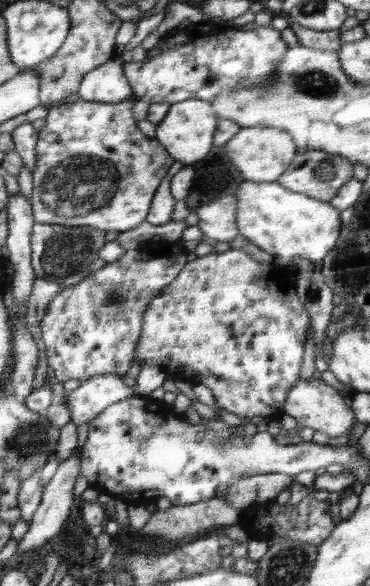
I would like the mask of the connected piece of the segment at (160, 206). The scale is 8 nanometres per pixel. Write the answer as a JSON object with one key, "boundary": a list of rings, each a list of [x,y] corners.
{"boundary":[[[175,160],[169,167],[167,175],[162,180],[154,194],[154,197],[152,198],[152,203],[148,209],[148,223],[151,223],[152,225],[164,225],[171,220],[173,207],[176,202],[171,194],[171,179],[185,166],[186,165],[182,162]]]}

